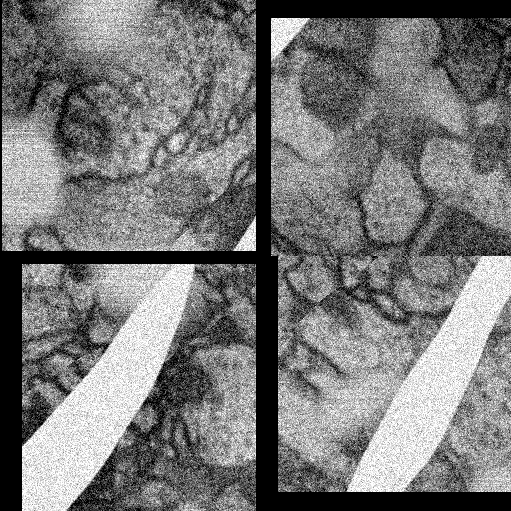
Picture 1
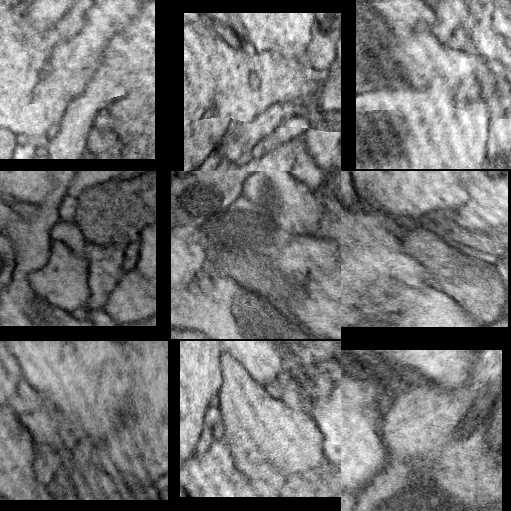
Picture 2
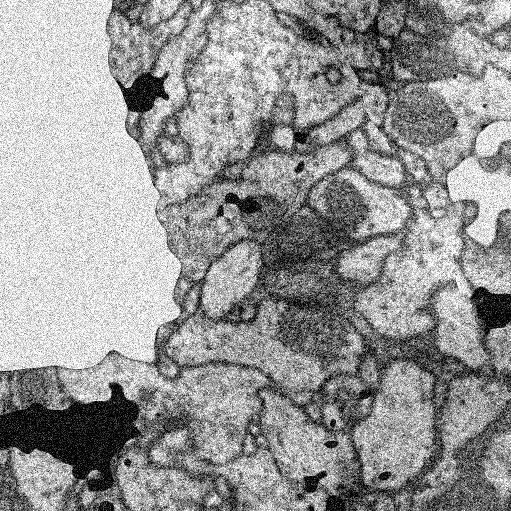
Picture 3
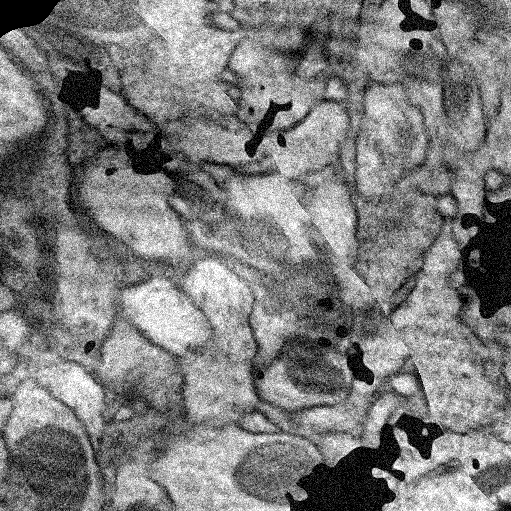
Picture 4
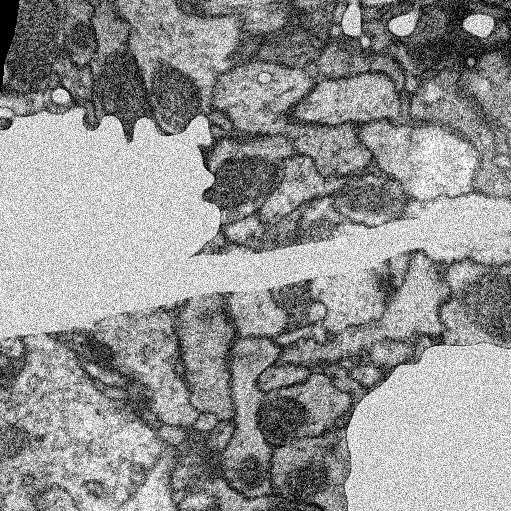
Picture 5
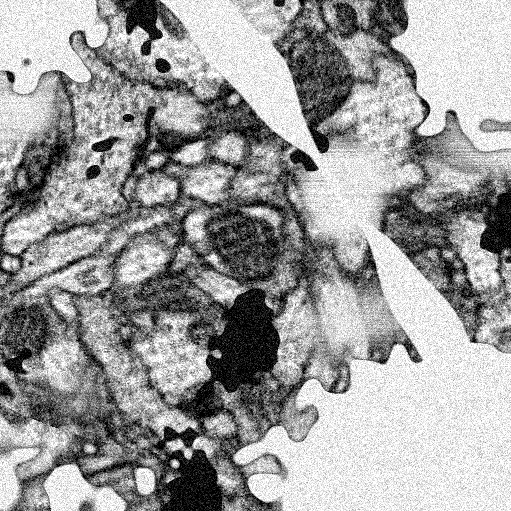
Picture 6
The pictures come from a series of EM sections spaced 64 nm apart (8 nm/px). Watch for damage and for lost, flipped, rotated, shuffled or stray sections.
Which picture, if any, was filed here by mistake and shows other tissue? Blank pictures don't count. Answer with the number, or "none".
none

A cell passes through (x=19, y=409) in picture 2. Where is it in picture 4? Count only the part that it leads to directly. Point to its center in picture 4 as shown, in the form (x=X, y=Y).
(x=369, y=5)

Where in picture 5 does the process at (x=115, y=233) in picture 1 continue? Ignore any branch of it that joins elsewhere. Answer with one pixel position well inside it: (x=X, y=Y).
(x=207, y=340)

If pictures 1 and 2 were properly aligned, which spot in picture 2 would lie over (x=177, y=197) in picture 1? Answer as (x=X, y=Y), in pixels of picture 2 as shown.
(x=196, y=202)

